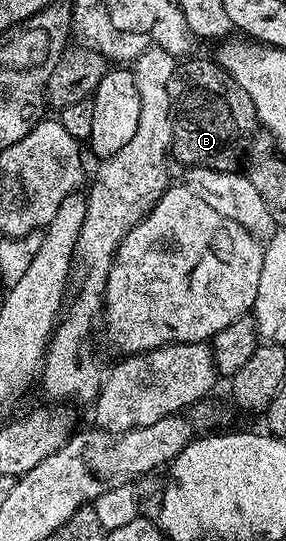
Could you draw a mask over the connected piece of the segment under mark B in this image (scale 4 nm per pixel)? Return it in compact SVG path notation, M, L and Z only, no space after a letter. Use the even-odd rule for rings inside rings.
M194 57L186 58L184 61L178 62L175 73L171 77L169 82L169 96L171 97L171 125L173 126L173 149L171 152L172 158L177 159L183 163L186 168L190 167L206 167L207 169L219 170L219 171L237 171L242 166L245 158L246 151L249 147L249 143L252 141L253 136L259 131L258 124L254 122L257 119L257 110L255 105L251 101L251 97L247 97L247 89L243 89L243 85L239 85L239 81L235 81L235 77L231 77L224 69L221 68L221 64L209 59L193 59Z

